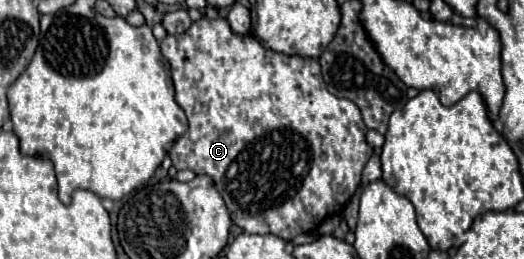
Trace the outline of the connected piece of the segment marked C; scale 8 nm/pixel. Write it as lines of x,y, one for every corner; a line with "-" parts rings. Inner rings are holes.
217,17
217,19
199,19
195,21
185,33
181,35
167,35
161,41
161,53
163,57
169,61
171,65
171,77
175,77
175,101
179,103
179,107
185,111
187,119
189,119
189,133
181,135
175,143
173,149
169,151
171,161
177,169
191,169
197,175
197,167
201,169
201,173
209,175
215,179
215,187
221,193
221,197
227,203
229,215
233,219
235,225
239,225
241,229
245,229
247,233
273,233
285,241
291,241
293,237
301,235
301,233
309,233
315,231
317,225
331,213
339,211
353,195
355,191
361,187
361,175
363,175
363,167
369,161
369,157
373,155
371,145
367,145
365,141
365,133
367,127
361,119
361,113
357,109
357,105
349,99
339,99
335,95
331,95
325,87
325,81
321,77
321,67
319,61
315,59
303,59
303,57
287,57
283,53
275,53
271,49
265,49
257,37
253,35
237,35
233,33
233,29
229,27
227,19

